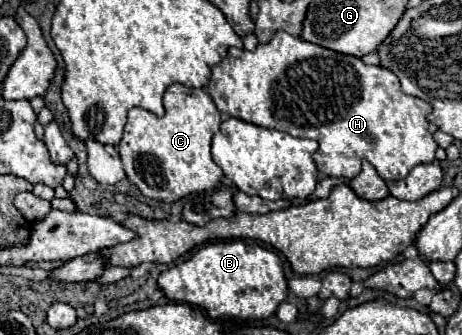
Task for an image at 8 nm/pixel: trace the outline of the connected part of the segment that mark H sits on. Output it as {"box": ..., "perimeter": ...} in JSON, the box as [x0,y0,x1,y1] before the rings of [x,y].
{"box":[207,31,437,181],"perimeter":[[[279,31],[269,43],[259,43],[255,51],[231,47],[227,57],[211,69],[207,93],[221,113],[251,121],[261,127],[283,131],[293,137],[317,139],[319,149],[315,153],[315,163],[317,169],[327,177],[353,179],[359,175],[361,163],[369,161],[381,179],[393,181],[407,177],[415,165],[435,161],[437,143],[427,129],[427,115],[431,113],[431,105],[417,97],[405,95],[393,71],[365,65],[359,57],[333,53],[285,31]]]}

